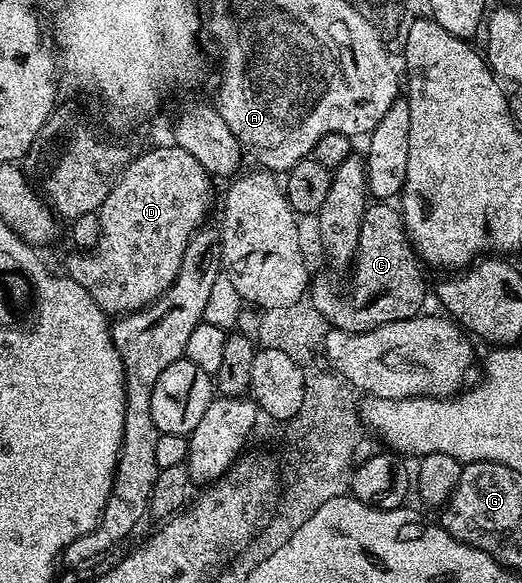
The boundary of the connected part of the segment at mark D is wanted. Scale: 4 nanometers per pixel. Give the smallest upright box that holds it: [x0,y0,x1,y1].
[67,144,211,316]

